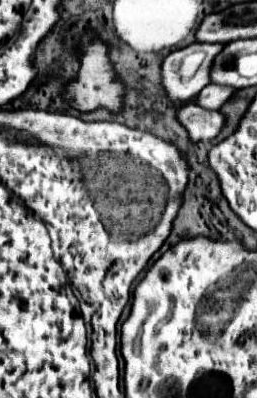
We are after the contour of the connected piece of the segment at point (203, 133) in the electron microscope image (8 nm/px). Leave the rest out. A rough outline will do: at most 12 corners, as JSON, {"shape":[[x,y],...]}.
{"shape":[[195,103],[177,117],[193,141],[211,141],[221,133],[225,115]]}

